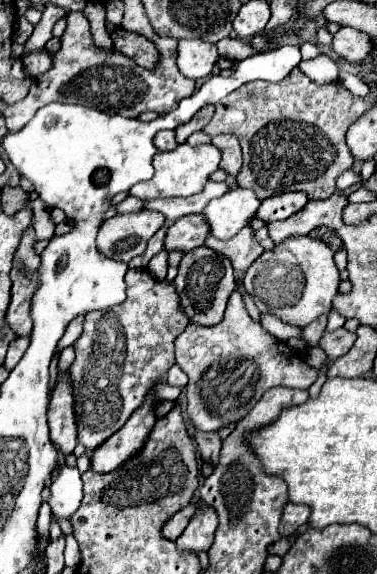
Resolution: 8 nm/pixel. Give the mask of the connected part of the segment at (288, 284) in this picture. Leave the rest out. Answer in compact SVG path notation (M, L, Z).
M289 236L273 250L265 250L245 272L245 292L253 296L259 312L269 312L287 324L305 328L315 318L331 310L339 286L339 270L333 262L333 250L311 236Z

